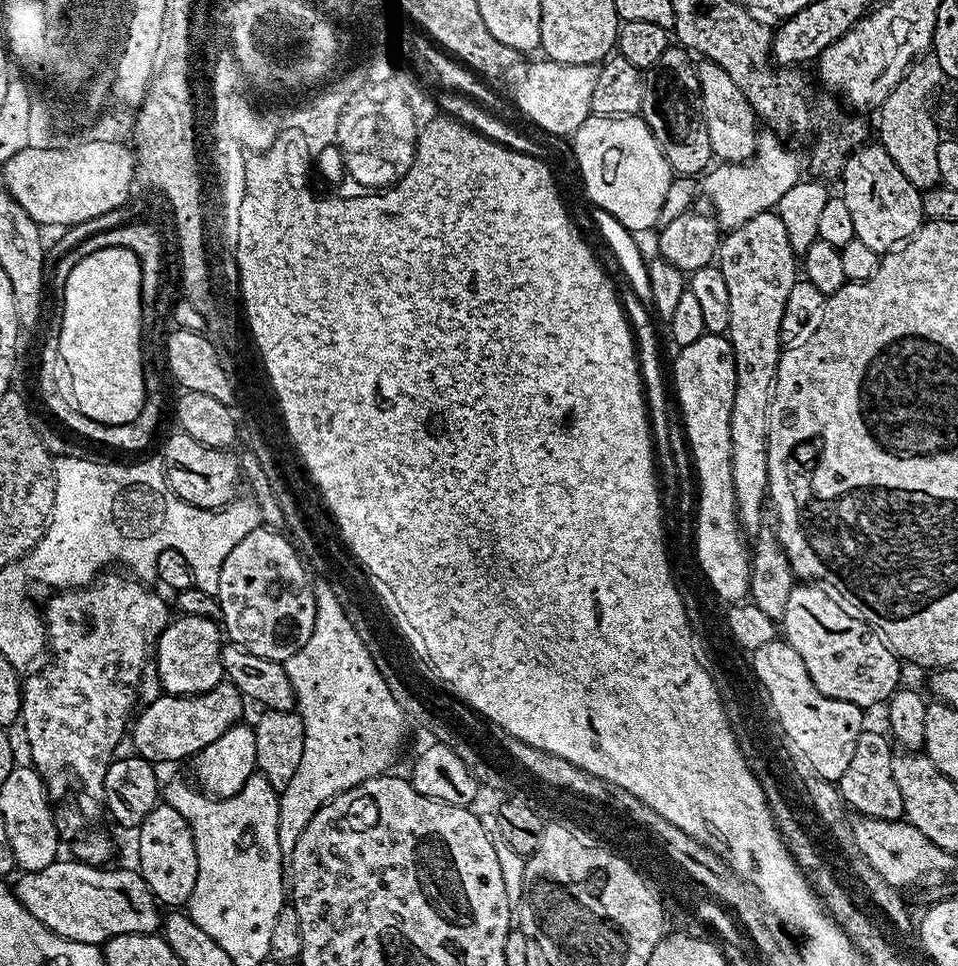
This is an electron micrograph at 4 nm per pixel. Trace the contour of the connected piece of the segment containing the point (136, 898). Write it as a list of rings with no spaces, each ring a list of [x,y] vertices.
[[[57,858],[43,870],[25,872],[14,884],[16,897],[42,926],[67,940],[97,946],[122,934],[151,936],[161,927],[161,905],[139,871],[64,859]]]

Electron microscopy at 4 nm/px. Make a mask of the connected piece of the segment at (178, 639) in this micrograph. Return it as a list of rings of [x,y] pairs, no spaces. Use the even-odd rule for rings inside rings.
[[[177,615],[154,645],[154,671],[160,677],[161,689],[169,696],[197,696],[199,692],[217,688],[225,679],[224,667],[220,661],[221,647],[222,628],[217,621],[210,617]]]

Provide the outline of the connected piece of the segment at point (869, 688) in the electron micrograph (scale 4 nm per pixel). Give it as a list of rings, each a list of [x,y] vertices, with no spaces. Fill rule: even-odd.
[[[800,582],[790,590],[782,636],[788,645],[798,650],[798,658],[806,665],[810,682],[827,697],[870,710],[878,702],[885,703],[901,687],[901,661],[885,644],[884,637],[858,617],[846,614],[831,592],[815,582]]]

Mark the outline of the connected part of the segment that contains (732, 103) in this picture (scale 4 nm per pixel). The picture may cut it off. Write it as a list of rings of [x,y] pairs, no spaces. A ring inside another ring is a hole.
[[[701,59],[696,64],[696,78],[700,87],[700,112],[706,122],[706,134],[710,134],[713,157],[729,164],[740,164],[750,159],[756,152],[758,117],[746,94],[734,86],[726,70],[709,60]]]

